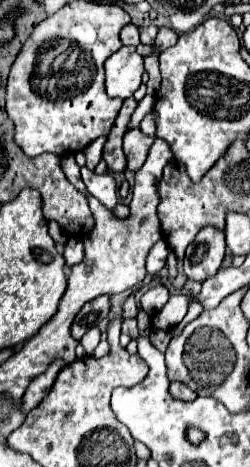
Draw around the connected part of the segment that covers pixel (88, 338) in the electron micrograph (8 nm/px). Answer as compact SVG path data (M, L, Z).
M90 328L90 330L84 334L84 338L80 340L80 344L82 344L84 350L86 350L86 356L92 356L92 354L94 354L94 348L98 346L98 342L100 342L100 330L98 330L98 328Z

